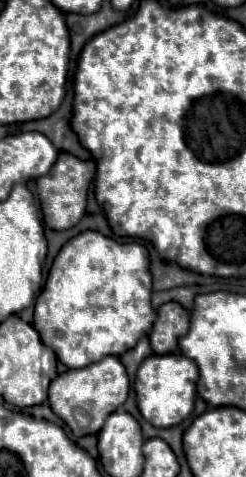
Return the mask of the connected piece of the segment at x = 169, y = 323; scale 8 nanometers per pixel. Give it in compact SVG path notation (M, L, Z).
M165 302L157 310L157 320L151 330L151 348L155 354L171 354L177 350L177 340L181 334L189 332L189 312L179 304L179 302Z

